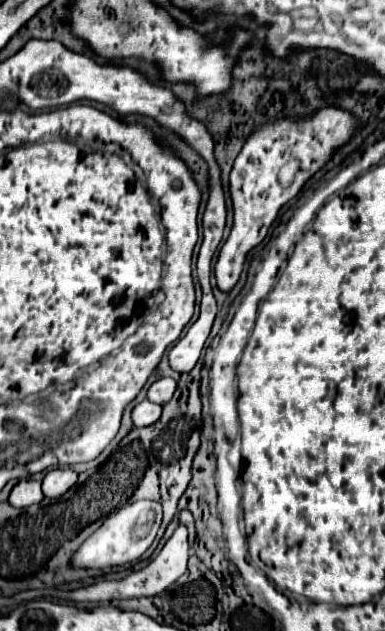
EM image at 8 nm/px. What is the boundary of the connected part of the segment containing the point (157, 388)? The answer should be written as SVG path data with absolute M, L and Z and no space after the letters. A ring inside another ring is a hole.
M158 378L156 382L152 382L152 386L148 388L148 400L156 402L156 404L166 404L172 394L176 390L176 380L174 378Z

